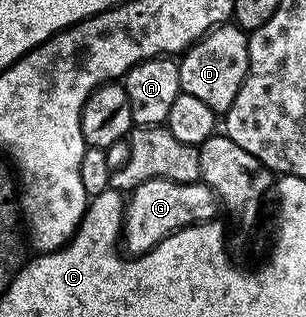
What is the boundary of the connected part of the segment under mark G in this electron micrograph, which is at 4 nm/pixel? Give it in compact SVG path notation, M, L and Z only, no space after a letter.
M153 178L134 185L130 192L125 200L121 244L135 258L169 238L169 234L188 228L191 224L204 224L207 220L214 220L220 215L218 212L221 212L219 197L200 179L173 182L169 178Z

